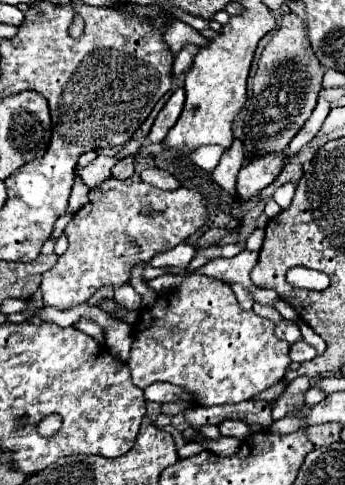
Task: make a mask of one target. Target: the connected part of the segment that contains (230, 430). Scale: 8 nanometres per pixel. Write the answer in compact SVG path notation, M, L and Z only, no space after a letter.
M225 420L225 422L221 422L217 428L219 428L221 436L235 436L235 438L239 438L239 440L247 440L249 434L251 434L249 426L245 426L245 424L239 422L239 420Z

